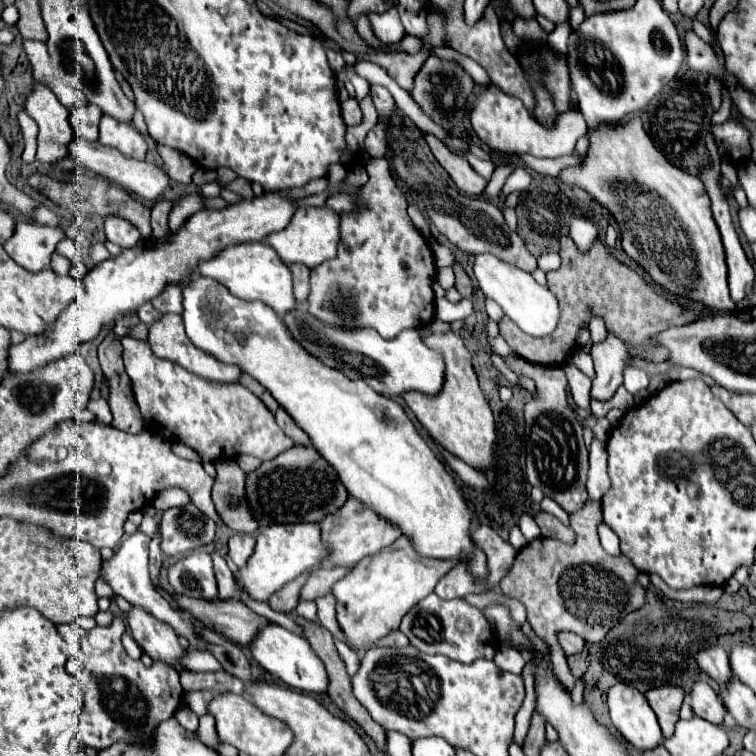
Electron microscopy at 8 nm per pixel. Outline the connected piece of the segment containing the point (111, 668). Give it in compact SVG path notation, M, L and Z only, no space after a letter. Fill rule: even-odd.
M114 618L108 628L96 626L92 628L92 634L90 630L76 626L76 642L86 642L86 646L80 648L84 654L84 670L80 672L78 686L88 700L84 714L88 732L80 734L80 738L86 746L96 750L108 748L116 740L148 742L156 724L172 718L182 700L180 674L166 664L154 664L152 668L146 668L140 660L132 660L120 640L124 632L124 618ZM84 634L92 636L90 644Z

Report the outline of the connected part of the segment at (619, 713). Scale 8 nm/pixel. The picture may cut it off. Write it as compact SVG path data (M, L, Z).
M614 684L608 690L608 708L612 724L632 746L648 750L660 744L662 732L656 714L648 706L646 696L634 686Z

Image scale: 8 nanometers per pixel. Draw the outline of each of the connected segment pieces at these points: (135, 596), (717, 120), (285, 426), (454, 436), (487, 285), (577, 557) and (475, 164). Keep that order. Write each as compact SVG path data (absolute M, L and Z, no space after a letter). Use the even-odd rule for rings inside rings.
M136 530L132 536L128 536L124 540L124 544L120 546L120 550L106 562L102 562L102 570L100 570L100 576L104 580L110 582L114 594L118 596L124 596L130 604L134 606L140 606L142 610L148 610L148 614L152 614L154 618L158 618L160 622L166 622L168 626L174 628L174 632L178 636L184 636L188 638L190 646L196 648L196 650L208 650L208 644L206 640L200 636L200 630L182 616L182 612L174 610L166 598L162 598L162 594L152 586L152 580L150 580L150 574L148 574L148 542L150 542L150 536L146 536L142 530Z
M722 85L722 104L719 110L712 114L711 125L721 124L728 120L731 105L733 105L733 102L728 94L728 89L725 85Z
M278 408L278 412L276 412L276 424L284 430L284 434L288 434L288 438L292 438L294 440L294 444L298 446L310 446L310 438L292 422L292 418L288 418L288 414L282 410L282 408Z
M454 332L448 334L426 334L424 342L442 352L446 362L446 382L438 396L428 396L420 392L406 392L404 400L408 408L414 412L414 416L420 420L420 424L428 430L432 440L454 454L456 458L464 460L468 466L476 470L486 470L492 464L492 452L496 442L496 424L490 410L488 400L482 394L482 388L478 384L476 372L470 362L470 352L466 350L462 338Z
M476 254L474 260L474 276L478 280L480 290L486 294L486 298L494 300L504 314L526 334L530 336L548 336L556 330L558 320L560 320L560 306L556 296L546 288L540 286L532 274L500 260L494 254Z
M588 500L588 504L582 510L570 514L570 526L576 532L576 542L572 546L552 540L552 538L536 538L536 540L528 542L516 554L512 568L500 580L502 592L508 594L510 598L520 600L526 606L528 622L532 626L532 630L536 632L536 636L548 642L548 646L552 650L552 654L550 654L552 670L556 672L560 682L568 680L568 660L566 660L564 650L558 644L560 632L574 632L574 634L582 636L586 642L602 642L604 636L608 634L608 630L612 630L612 626L616 626L624 616L642 608L642 604L644 604L644 590L636 580L636 576L638 576L636 566L622 554L610 556L602 550L602 546L598 542L598 532L596 532L596 526L600 522L602 522L600 502Z
M468 154L468 162L472 164L472 168L474 168L482 178L490 180L490 176L492 176L492 172L494 172L494 164L492 164L492 162L488 162L488 160L480 160L480 158L472 156L472 154Z

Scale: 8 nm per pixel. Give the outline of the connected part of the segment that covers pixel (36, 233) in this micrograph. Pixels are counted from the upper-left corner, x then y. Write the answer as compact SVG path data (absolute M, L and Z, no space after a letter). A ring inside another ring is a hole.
M20 222L16 226L16 234L4 244L4 250L8 252L8 256L18 266L24 266L24 270L32 270L36 274L38 270L50 268L52 252L62 238L66 238L66 230L62 226L44 226L44 224L34 224L34 222Z

